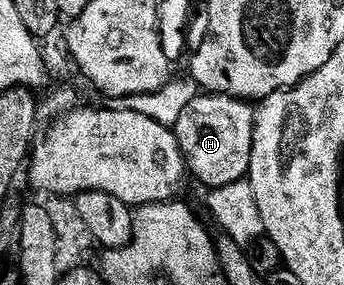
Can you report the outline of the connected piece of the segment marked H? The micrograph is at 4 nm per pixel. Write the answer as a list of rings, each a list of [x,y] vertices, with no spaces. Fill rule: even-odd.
[[[199,94],[192,99],[173,126],[188,173],[209,190],[246,179],[254,144],[255,116],[256,109],[237,97]]]

